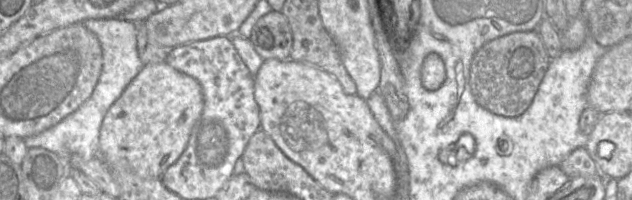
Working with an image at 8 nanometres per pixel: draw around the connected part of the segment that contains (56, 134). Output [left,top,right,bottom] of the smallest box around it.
[24,18,143,165]

